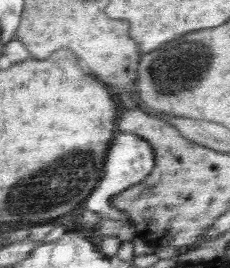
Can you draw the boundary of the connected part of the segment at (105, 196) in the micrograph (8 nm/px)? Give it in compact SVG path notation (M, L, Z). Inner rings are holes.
M118 134L118 138L114 140L114 146L110 146L109 152L110 154L106 158L105 177L98 183L98 188L90 194L84 206L90 212L98 212L101 218L130 222L129 215L125 211L118 210L118 207L113 204L113 199L117 194L140 184L153 172L156 166L156 153L152 143L136 134Z

